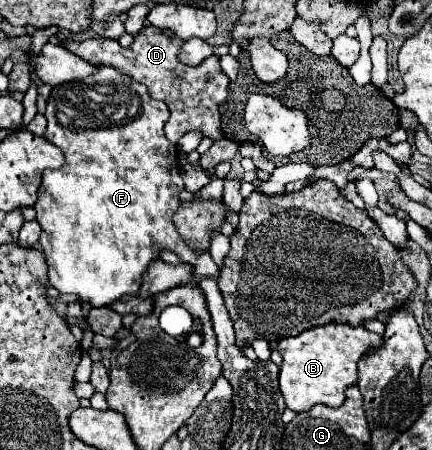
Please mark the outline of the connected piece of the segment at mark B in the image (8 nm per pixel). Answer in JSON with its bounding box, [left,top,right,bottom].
[277,323,383,413]

